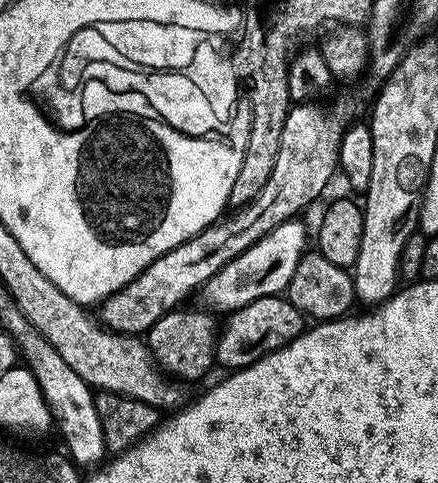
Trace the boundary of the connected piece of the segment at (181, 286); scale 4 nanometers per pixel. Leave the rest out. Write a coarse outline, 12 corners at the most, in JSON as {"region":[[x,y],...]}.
{"region":[[353,100],[294,103],[263,190],[99,305],[128,336],[300,217],[339,172]]}

